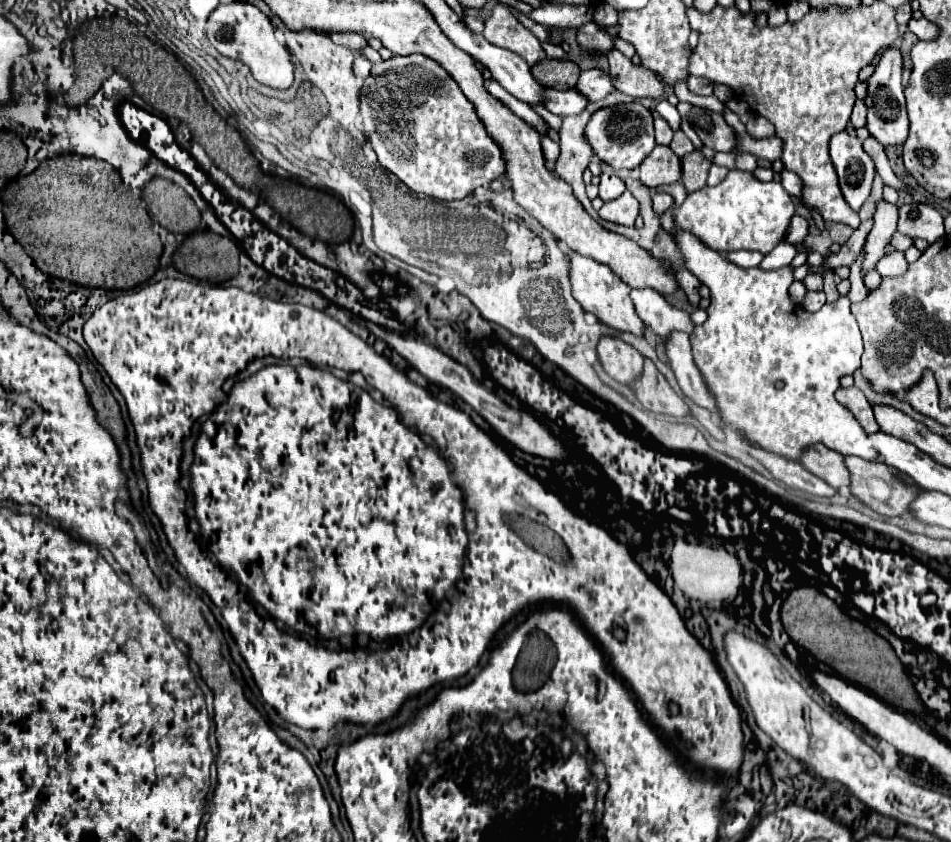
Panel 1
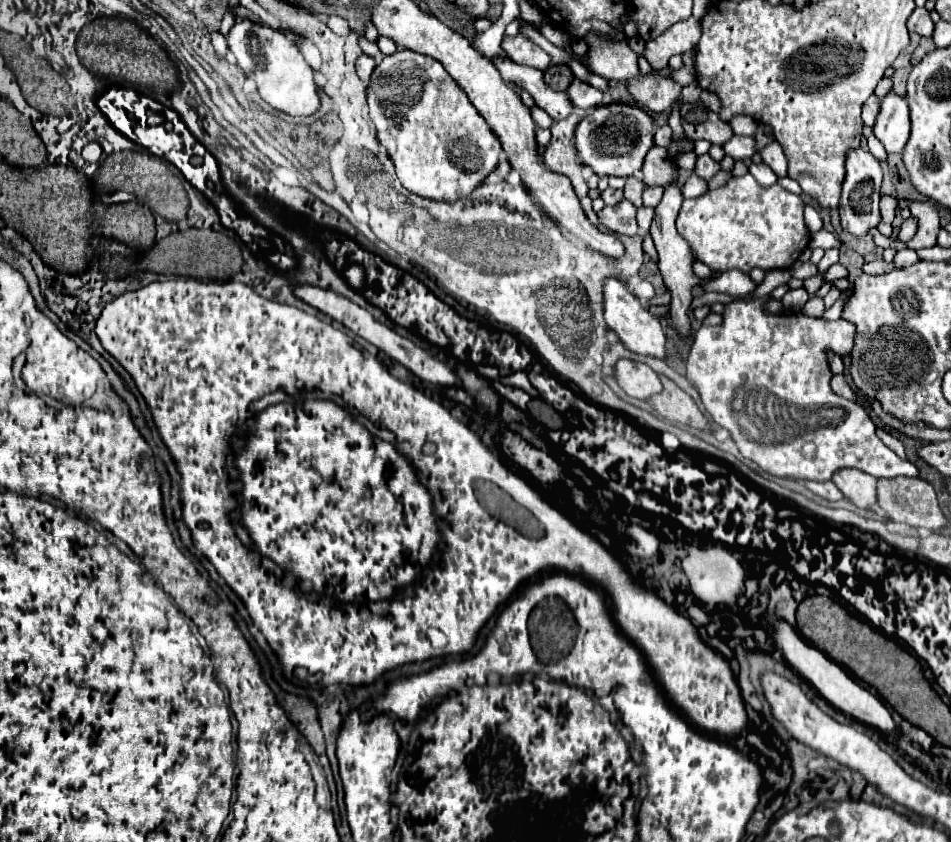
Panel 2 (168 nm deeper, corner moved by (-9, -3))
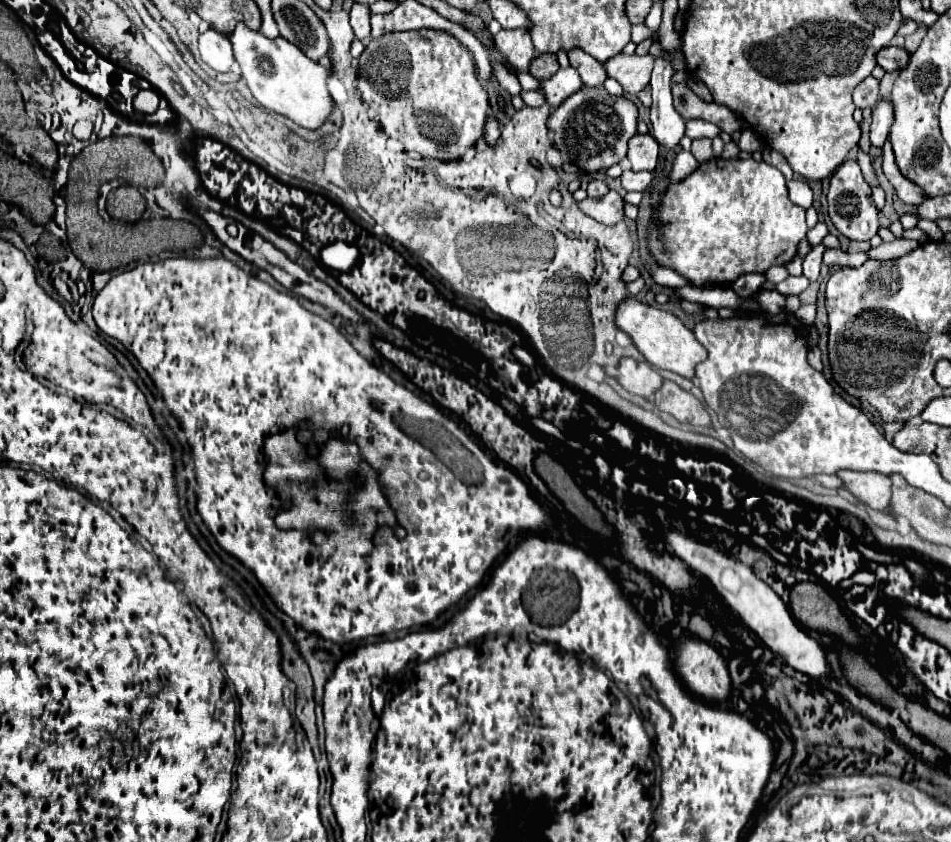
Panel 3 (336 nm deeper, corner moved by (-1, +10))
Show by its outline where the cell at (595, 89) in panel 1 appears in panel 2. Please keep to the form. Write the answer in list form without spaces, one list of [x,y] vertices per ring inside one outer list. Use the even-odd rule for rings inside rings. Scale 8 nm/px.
[[[578,78],[570,84],[568,94],[570,94],[570,100],[574,102],[574,106],[576,108],[582,108],[582,110],[590,110],[590,108],[602,104],[604,102],[604,96],[606,96],[602,90],[594,88],[588,82],[582,82]]]

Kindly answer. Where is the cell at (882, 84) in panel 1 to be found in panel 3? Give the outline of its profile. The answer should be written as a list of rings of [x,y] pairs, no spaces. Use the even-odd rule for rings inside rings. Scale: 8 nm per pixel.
[[[880,101],[874,107],[872,113],[872,125],[870,125],[870,143],[874,147],[882,147],[882,143],[886,141],[890,127],[894,123],[894,113],[892,113],[892,105],[886,101]]]

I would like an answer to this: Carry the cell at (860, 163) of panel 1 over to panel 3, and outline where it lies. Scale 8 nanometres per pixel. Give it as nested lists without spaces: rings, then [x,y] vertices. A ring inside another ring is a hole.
[[[856,161],[842,163],[836,173],[830,177],[828,189],[828,211],[834,227],[848,237],[850,241],[870,241],[878,231],[878,209],[870,197],[870,187],[862,177],[862,171]]]

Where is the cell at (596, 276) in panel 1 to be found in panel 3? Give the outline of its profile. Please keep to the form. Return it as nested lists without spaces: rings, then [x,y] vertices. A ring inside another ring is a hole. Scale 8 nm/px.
[[[628,297],[616,311],[616,323],[624,333],[632,337],[636,349],[648,359],[648,363],[658,369],[668,369],[686,379],[694,379],[694,367],[706,359],[706,349],[674,313],[660,311],[656,307],[640,303],[634,297]]]

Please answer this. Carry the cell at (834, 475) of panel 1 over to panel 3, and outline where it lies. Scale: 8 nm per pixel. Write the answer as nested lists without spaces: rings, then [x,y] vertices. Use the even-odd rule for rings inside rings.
[[[844,469],[838,477],[844,481],[844,487],[856,499],[860,499],[864,505],[868,505],[876,511],[892,513],[892,509],[890,509],[892,481],[890,481],[890,477],[870,473],[870,471],[848,471],[848,469]]]

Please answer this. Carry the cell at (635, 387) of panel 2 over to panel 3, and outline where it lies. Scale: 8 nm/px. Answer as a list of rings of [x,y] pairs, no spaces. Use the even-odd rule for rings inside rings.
[[[630,357],[622,359],[620,365],[618,365],[618,371],[620,371],[620,379],[618,383],[638,395],[638,397],[644,397],[648,401],[652,401],[654,393],[662,387],[662,377],[658,375],[658,371],[654,371],[648,363],[640,363],[640,361],[634,361]]]

